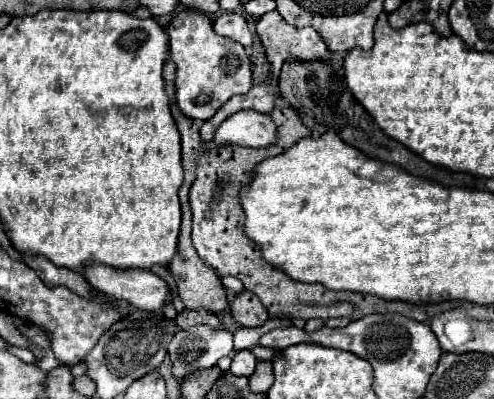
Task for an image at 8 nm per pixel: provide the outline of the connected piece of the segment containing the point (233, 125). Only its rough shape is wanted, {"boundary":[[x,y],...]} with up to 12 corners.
{"boundary":[[238,111],[216,131],[218,145],[270,147],[276,123],[258,111]]}

